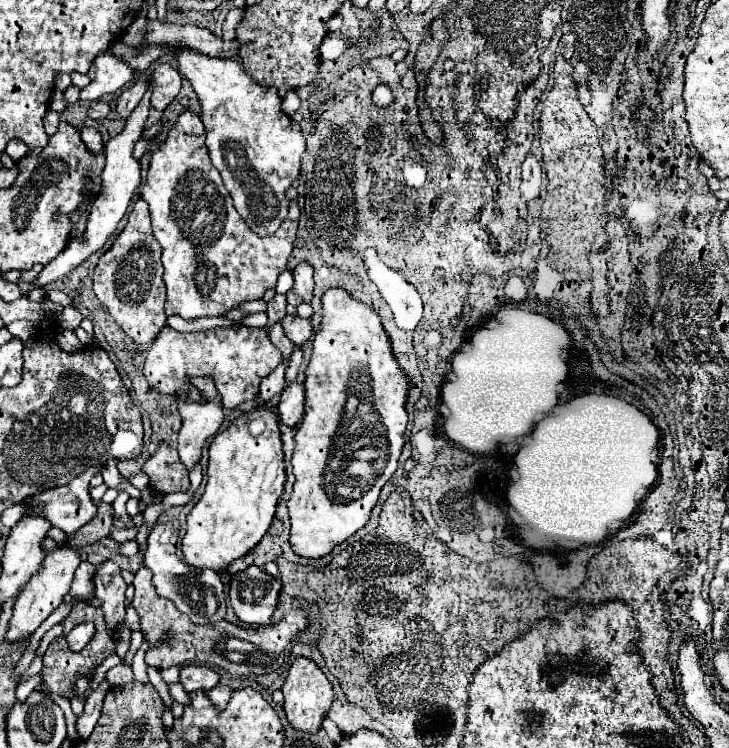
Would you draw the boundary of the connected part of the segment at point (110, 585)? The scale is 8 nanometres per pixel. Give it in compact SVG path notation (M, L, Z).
M113 560L101 562L95 572L95 594L103 602L101 610L105 614L107 632L115 634L123 626L125 618L125 590L127 584L121 578L121 568Z

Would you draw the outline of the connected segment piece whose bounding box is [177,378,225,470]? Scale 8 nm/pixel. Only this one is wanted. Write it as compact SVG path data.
M193 378L193 386L197 386L205 398L209 400L207 404L185 404L185 402L179 402L179 414L181 414L181 420L183 420L183 426L179 430L179 446L177 446L177 452L179 452L179 458L183 462L183 466L187 470L193 470L199 462L201 462L201 448L205 444L207 438L211 438L221 422L223 422L223 408L221 404L217 402L217 390L213 390L213 382L209 382L209 378Z

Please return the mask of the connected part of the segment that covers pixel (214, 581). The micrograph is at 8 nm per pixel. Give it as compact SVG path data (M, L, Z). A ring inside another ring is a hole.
M157 524L153 532L149 534L147 550L145 550L145 566L153 572L153 584L159 596L171 600L179 612L189 616L195 624L209 624L223 620L225 616L225 592L223 582L215 570L203 570L197 572L195 568L189 568L179 556L177 556L177 528L169 524Z

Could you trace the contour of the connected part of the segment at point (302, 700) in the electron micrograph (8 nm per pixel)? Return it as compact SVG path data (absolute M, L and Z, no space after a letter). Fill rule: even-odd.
M297 656L297 660L291 664L289 668L289 676L281 686L283 694L285 694L285 704L283 710L287 714L287 720L293 728L297 730L305 730L305 732L317 732L321 726L323 716L329 712L329 706L333 702L333 686L327 680L327 676L323 674L323 670L311 660L311 658L303 658Z

